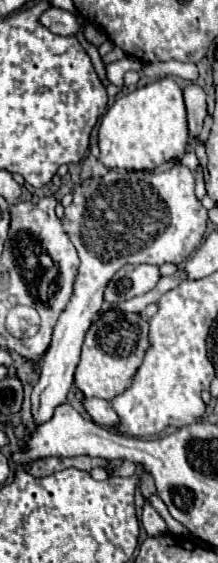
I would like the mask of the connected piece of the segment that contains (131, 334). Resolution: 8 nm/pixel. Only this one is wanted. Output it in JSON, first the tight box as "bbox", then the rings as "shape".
{"bbox":[74,310,150,400],"shape":[[[108,310],[86,332],[82,344],[82,358],[76,366],[74,384],[86,398],[112,400],[126,392],[134,380],[136,370],[142,364],[146,350],[150,348],[150,324],[142,314]]]}

